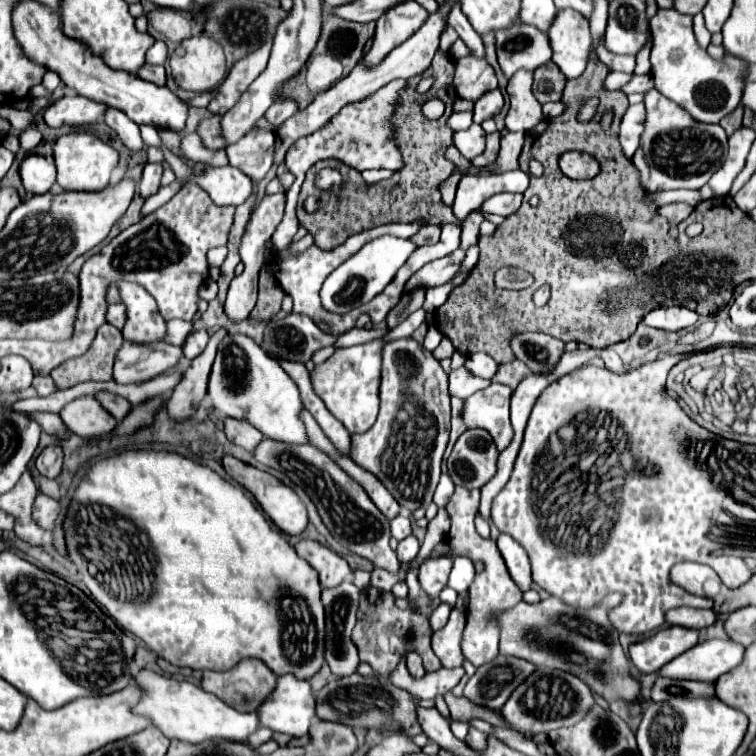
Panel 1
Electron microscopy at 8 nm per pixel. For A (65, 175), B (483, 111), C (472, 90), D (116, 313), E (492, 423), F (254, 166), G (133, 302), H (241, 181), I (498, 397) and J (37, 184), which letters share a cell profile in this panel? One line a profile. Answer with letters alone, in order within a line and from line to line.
A
B
C
D
E I
F
G
H
J

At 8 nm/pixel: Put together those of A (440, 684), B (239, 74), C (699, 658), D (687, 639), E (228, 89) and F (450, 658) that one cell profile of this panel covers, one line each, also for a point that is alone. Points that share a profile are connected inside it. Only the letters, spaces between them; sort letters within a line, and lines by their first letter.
A
B E
C
D
F

